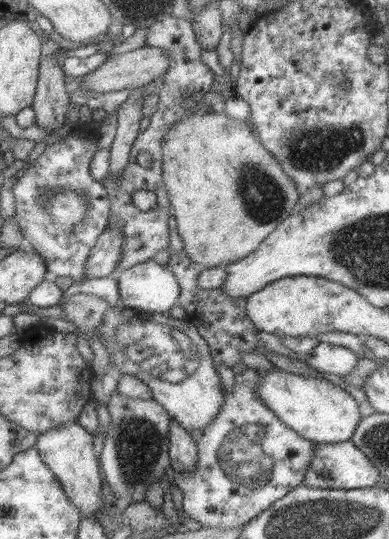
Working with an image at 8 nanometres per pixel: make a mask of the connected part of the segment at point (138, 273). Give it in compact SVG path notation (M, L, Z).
M150 260L144 264L138 264L134 268L118 274L121 285L123 304L132 309L140 310L149 317L156 313L170 314L180 303L183 294L181 280L169 265L158 264L156 260Z

